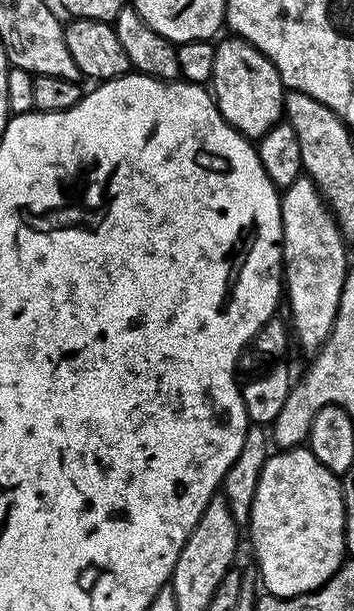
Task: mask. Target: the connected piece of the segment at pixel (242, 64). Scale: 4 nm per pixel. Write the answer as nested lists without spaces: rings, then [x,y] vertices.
[[[228,35],[224,42],[219,42],[216,45],[214,75],[210,82],[210,89],[216,98],[216,106],[220,109],[222,116],[243,137],[258,139],[266,131],[270,131],[270,127],[274,127],[277,121],[284,117],[284,94],[286,90],[280,78],[280,73],[274,67],[274,63],[270,63],[270,59],[266,59],[266,55],[262,55],[262,51],[258,51],[249,41],[244,41],[241,37]]]

